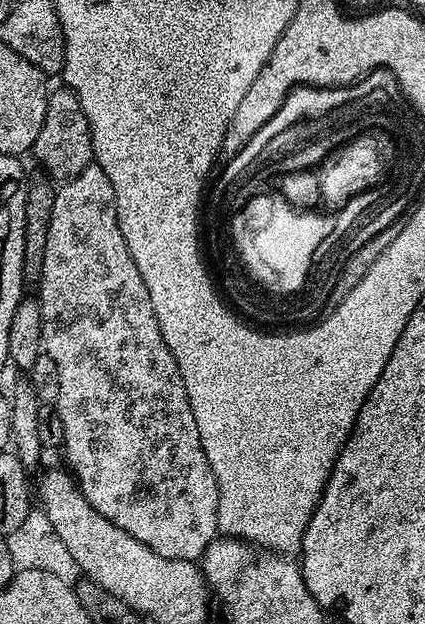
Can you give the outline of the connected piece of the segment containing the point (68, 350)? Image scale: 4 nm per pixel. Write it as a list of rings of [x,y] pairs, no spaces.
[[[97,165],[84,168],[79,175],[65,180],[57,188],[51,224],[48,226],[48,239],[44,248],[43,276],[40,277],[36,286],[36,298],[42,314],[44,353],[56,363],[56,369],[59,370],[60,391],[56,408],[64,425],[63,444],[64,450],[66,449],[66,459],[70,462],[69,470],[84,493],[84,497],[90,502],[92,509],[96,509],[96,513],[108,517],[112,525],[124,529],[124,533],[148,545],[152,553],[160,553],[160,557],[169,559],[201,560],[205,550],[219,534],[216,473],[212,473],[212,465],[208,465],[208,457],[204,457],[204,445],[200,445],[200,429],[196,429],[196,417],[192,413],[192,405],[188,401],[188,393],[184,389],[184,381],[180,377],[176,357],[172,357],[160,333],[160,325],[154,316],[152,297],[148,297],[144,277],[140,277],[140,269],[136,269],[136,261],[132,261],[132,253],[128,253],[124,233],[120,233],[112,181],[108,181],[104,169],[100,169]]]

